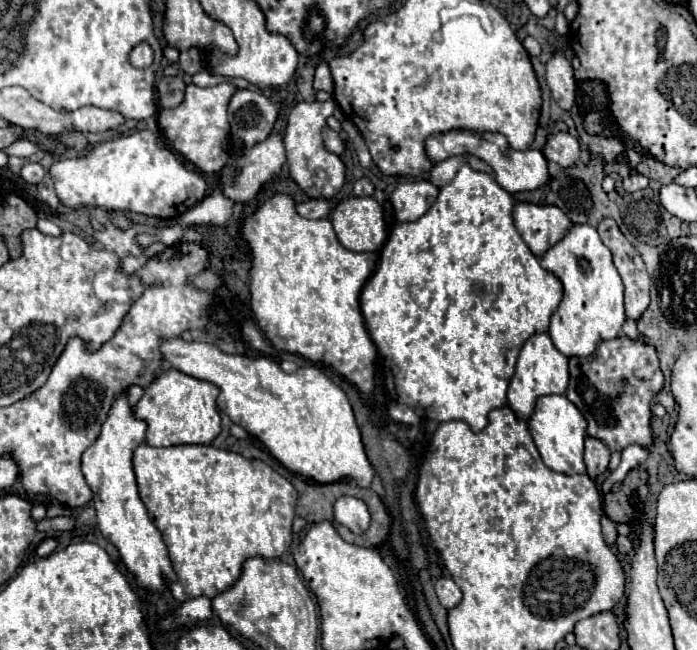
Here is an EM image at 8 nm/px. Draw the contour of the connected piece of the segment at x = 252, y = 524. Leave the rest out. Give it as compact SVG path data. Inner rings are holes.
M144 442L134 450L134 474L148 516L168 546L168 556L178 576L178 580L168 582L168 588L178 602L196 596L214 598L234 584L246 558L280 558L286 546L290 546L294 504L298 494L284 476L260 460L246 460L240 454L218 450L214 446L182 444L154 448Z

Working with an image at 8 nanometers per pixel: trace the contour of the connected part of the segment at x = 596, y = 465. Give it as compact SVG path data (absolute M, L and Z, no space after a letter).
M586 438L586 452L584 452L584 464L586 464L586 474L594 480L600 474L606 472L610 462L610 450L606 444L602 444L596 438Z

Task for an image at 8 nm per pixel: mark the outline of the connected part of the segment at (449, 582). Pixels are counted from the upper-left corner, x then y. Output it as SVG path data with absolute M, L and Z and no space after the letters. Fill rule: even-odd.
M439 577L434 588L436 588L438 600L444 608L454 608L462 600L462 590L456 586L456 582L451 577Z

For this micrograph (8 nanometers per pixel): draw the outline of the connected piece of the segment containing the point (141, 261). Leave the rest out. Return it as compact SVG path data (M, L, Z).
M144 254L139 256L129 256L121 260L120 267L127 274L133 274L142 268L148 261Z

